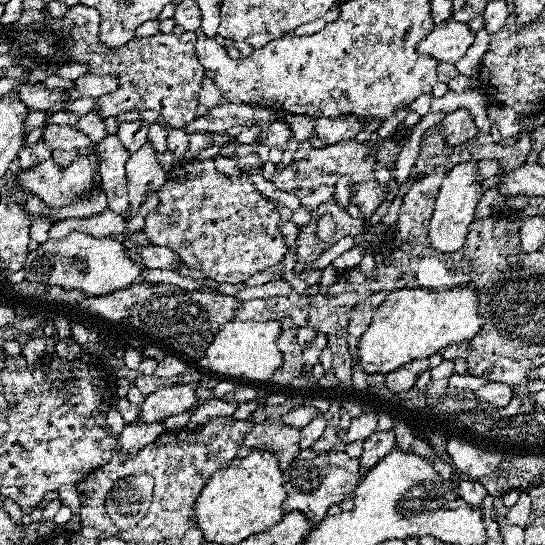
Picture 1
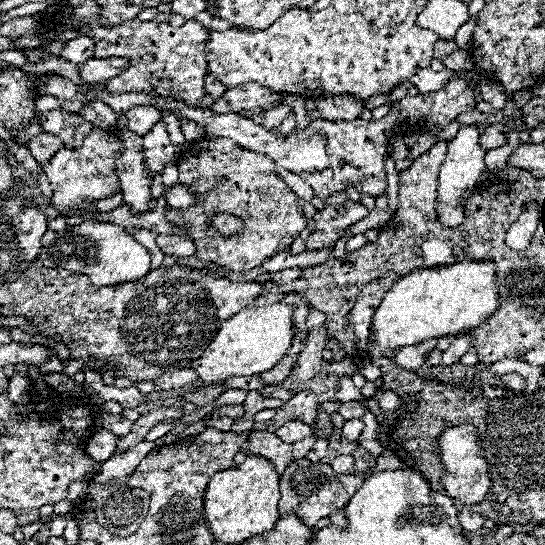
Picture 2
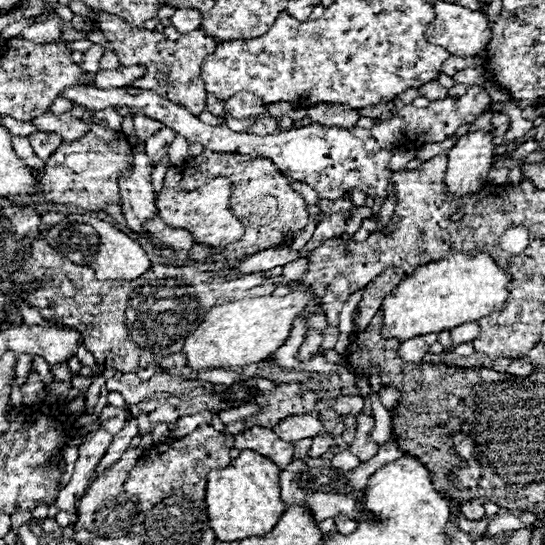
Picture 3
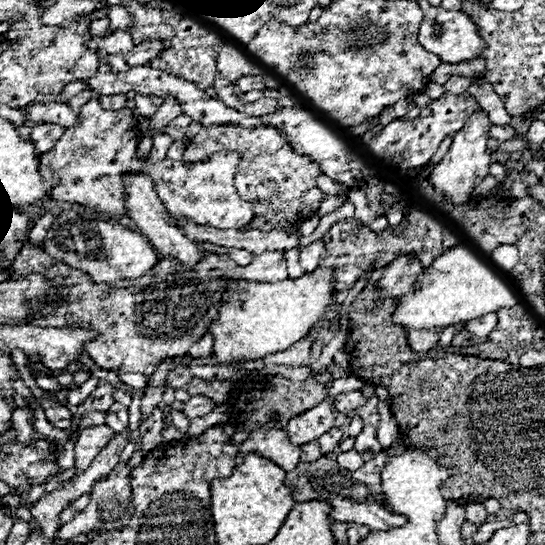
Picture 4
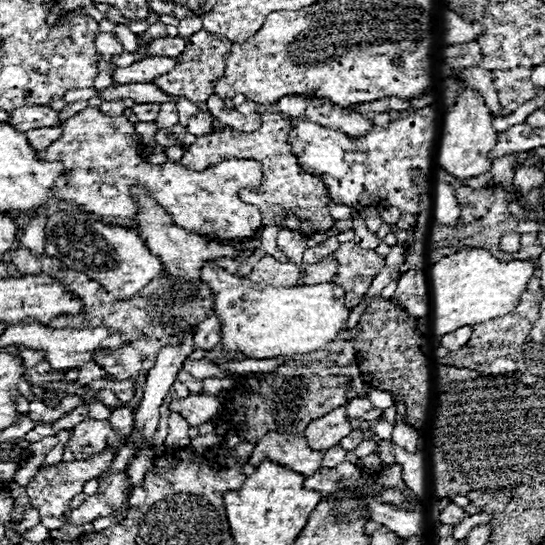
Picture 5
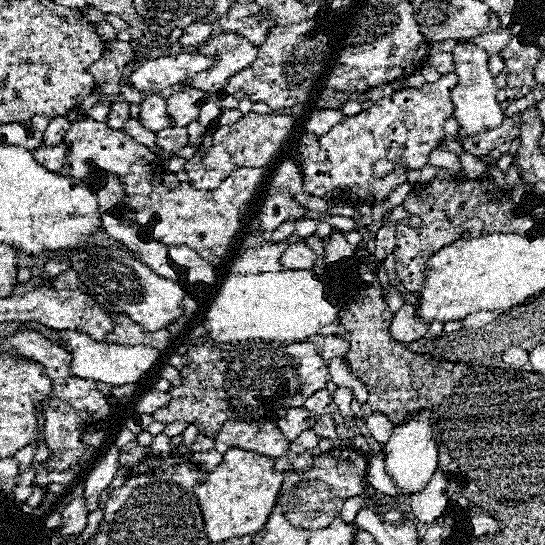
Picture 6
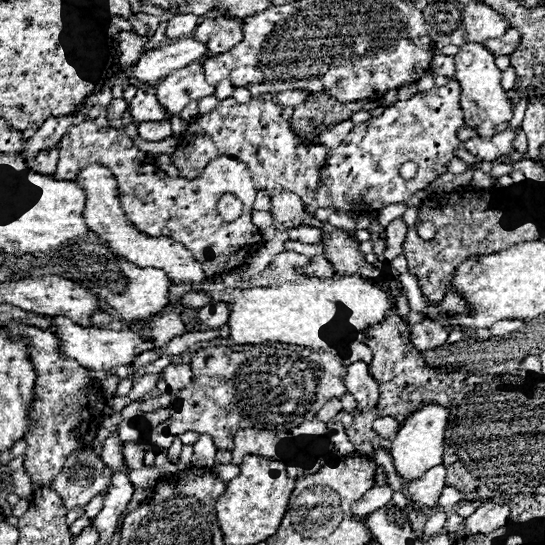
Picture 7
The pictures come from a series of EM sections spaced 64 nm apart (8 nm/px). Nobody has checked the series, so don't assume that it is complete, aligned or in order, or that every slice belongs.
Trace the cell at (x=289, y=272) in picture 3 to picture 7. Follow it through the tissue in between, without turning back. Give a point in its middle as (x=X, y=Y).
(x=321, y=267)

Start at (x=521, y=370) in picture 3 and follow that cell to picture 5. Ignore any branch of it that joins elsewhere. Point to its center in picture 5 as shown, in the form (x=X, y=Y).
(x=502, y=365)

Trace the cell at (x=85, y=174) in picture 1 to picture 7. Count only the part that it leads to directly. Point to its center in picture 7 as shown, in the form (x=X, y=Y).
(x=185, y=210)

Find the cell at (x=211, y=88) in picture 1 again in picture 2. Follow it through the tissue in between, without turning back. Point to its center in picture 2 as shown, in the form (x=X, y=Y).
(x=214, y=86)

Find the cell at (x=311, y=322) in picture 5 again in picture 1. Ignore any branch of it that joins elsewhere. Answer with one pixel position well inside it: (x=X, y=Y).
(x=243, y=355)

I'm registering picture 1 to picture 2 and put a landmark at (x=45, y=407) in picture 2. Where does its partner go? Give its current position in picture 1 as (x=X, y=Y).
(x=57, y=382)

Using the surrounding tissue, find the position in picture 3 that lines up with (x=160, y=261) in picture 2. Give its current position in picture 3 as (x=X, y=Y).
(x=155, y=259)

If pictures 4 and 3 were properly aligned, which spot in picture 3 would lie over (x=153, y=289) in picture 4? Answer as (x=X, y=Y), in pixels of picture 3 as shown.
(x=144, y=297)

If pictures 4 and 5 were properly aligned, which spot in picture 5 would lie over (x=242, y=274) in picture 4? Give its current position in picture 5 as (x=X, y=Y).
(x=245, y=279)

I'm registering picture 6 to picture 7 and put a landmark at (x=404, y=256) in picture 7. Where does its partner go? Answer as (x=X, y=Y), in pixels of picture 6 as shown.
(x=392, y=247)

